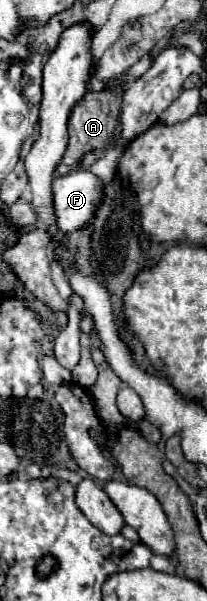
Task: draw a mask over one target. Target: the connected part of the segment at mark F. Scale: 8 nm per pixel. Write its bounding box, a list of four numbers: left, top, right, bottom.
[53,170,101,232]

